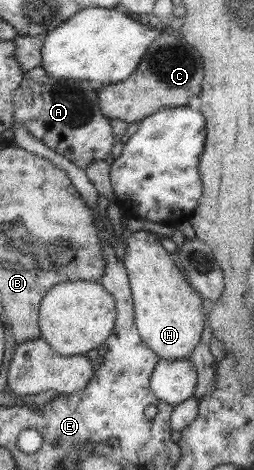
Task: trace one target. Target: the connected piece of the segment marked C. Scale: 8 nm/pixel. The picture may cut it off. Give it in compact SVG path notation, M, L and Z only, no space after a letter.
M164 32L149 45L139 61L139 67L123 81L101 87L97 91L99 107L103 116L122 119L128 124L161 109L187 105L190 98L199 96L204 77L203 60L198 51L183 39L179 41L170 32Z

